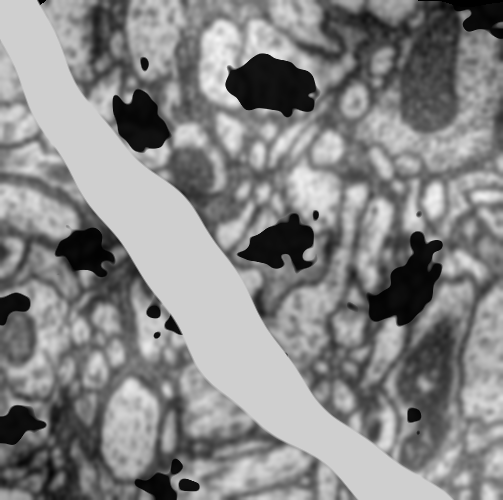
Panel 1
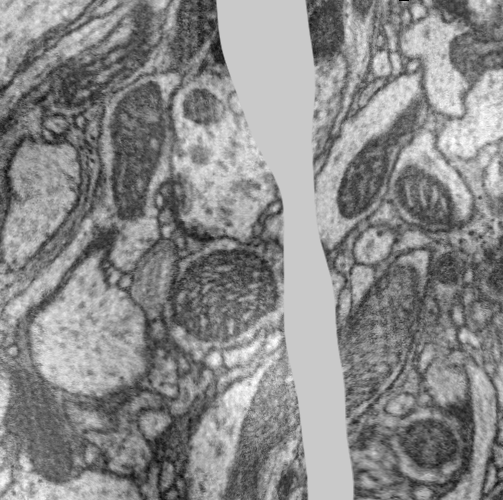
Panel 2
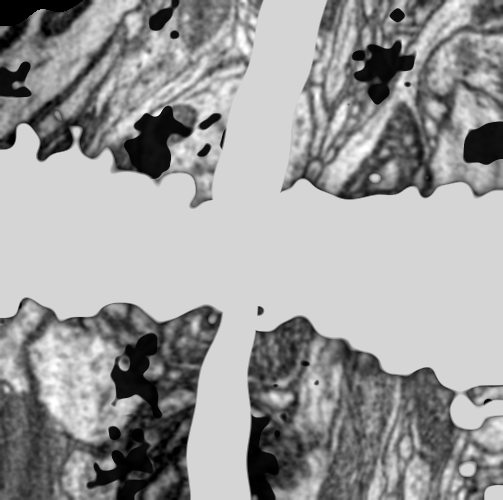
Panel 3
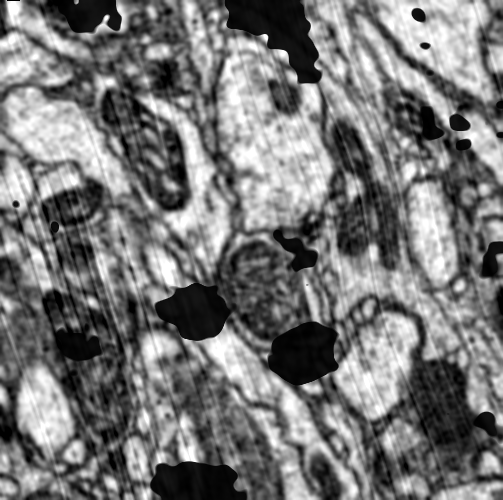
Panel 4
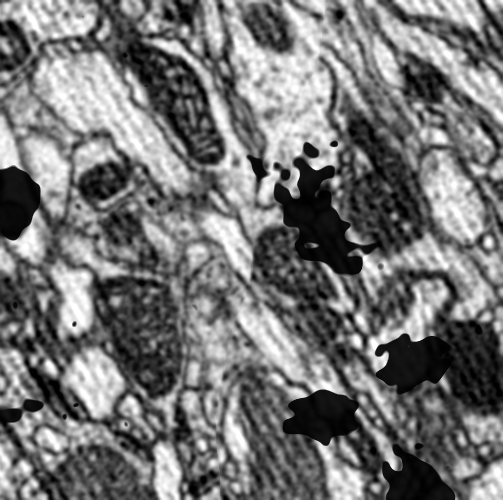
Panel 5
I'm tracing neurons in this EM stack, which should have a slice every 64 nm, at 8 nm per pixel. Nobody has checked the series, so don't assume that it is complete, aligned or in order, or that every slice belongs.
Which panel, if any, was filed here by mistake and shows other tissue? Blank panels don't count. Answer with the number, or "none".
1

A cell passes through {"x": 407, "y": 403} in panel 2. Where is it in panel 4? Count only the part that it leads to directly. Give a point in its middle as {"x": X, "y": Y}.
{"x": 143, "y": 421}

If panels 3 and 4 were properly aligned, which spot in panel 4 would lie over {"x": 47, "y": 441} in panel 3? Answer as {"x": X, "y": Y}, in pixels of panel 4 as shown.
{"x": 426, "y": 401}

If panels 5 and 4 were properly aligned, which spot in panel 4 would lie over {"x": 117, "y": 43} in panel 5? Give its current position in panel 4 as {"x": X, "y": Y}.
{"x": 97, "y": 96}

